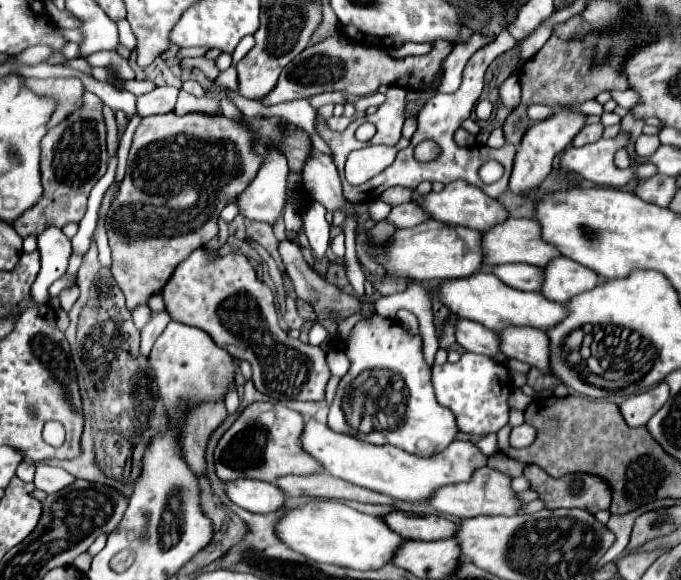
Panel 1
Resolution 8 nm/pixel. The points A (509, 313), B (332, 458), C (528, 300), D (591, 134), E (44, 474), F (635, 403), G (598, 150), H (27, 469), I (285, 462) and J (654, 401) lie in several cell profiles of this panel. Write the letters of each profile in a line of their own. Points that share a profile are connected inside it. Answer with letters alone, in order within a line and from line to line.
A C
B
D
E
F J
G
H
I

